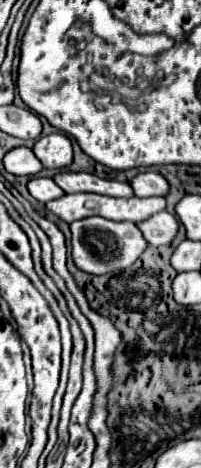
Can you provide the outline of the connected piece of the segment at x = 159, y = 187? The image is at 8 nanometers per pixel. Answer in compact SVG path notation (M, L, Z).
M141 172L131 182L135 196L165 196L169 192L167 180L159 172Z

